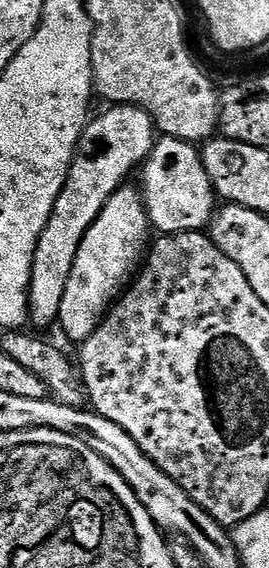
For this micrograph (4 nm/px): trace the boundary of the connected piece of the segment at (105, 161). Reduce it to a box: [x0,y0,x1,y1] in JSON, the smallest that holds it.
[30,104,156,328]

